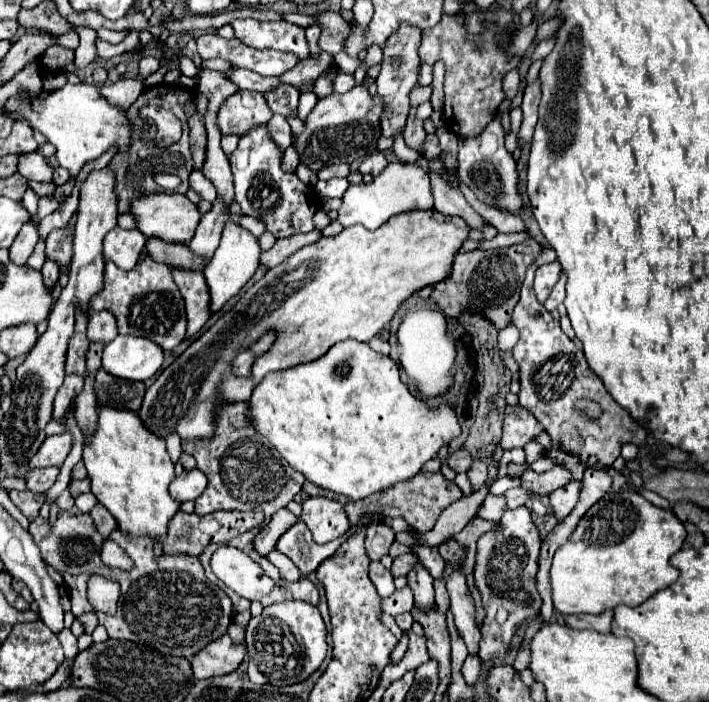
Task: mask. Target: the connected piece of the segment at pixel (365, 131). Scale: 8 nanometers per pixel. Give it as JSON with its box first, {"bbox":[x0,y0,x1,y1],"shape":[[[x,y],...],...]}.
{"bbox":[292,84,382,172],"shape":[[[364,84],[354,86],[346,94],[330,94],[318,98],[316,106],[304,120],[302,134],[292,134],[292,144],[300,154],[300,162],[310,170],[318,172],[330,164],[354,162],[376,152],[376,142],[380,138],[380,114],[382,102],[378,96],[370,98]]]}

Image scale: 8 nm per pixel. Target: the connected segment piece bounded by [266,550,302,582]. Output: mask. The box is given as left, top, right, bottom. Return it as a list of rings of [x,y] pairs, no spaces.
[[[272,550],[266,558],[280,570],[280,576],[282,576],[284,580],[288,580],[288,582],[296,582],[296,580],[302,578],[302,574],[296,570],[296,566],[294,566],[284,554],[280,554],[278,550]]]

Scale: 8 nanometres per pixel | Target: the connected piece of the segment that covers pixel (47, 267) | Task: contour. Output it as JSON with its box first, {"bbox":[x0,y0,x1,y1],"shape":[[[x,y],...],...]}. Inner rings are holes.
{"bbox":[42,262,60,290],"shape":[[[44,262],[44,266],[42,266],[42,278],[44,278],[44,286],[48,290],[58,282],[58,274],[60,274],[60,270],[58,270],[58,266],[54,262]]]}

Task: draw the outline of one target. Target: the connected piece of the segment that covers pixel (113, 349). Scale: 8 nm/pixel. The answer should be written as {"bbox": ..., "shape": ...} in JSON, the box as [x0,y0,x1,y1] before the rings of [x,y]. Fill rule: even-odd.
{"bbox":[102,336,164,380],"shape":[[[116,336],[106,344],[102,354],[102,368],[124,380],[148,380],[162,366],[164,352],[148,338],[136,336]]]}

